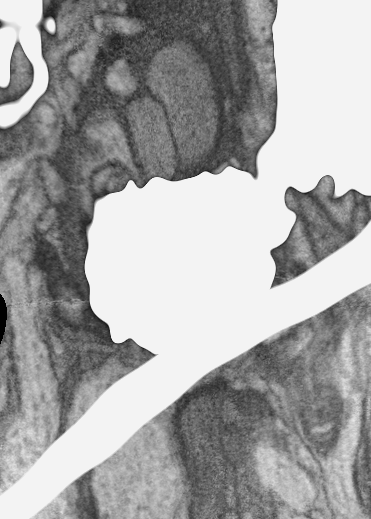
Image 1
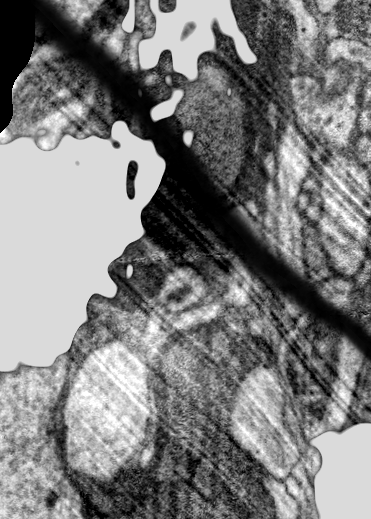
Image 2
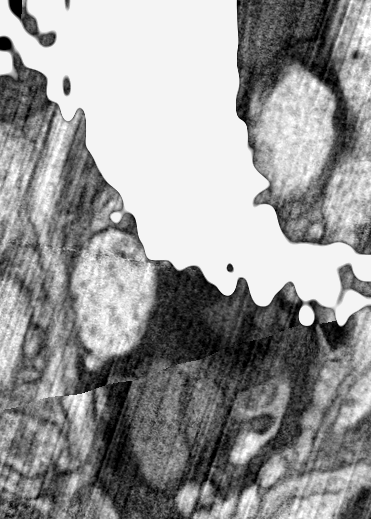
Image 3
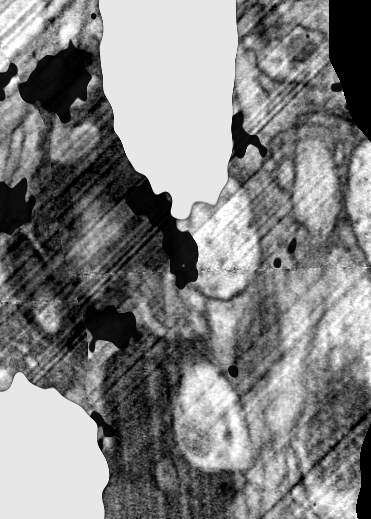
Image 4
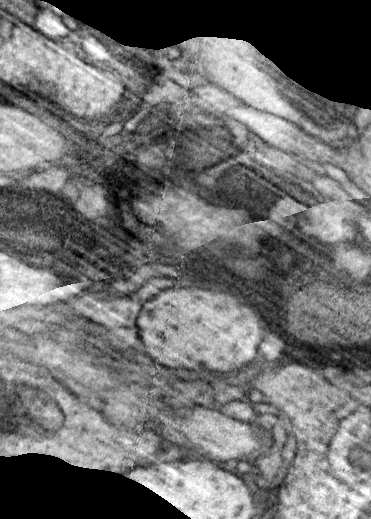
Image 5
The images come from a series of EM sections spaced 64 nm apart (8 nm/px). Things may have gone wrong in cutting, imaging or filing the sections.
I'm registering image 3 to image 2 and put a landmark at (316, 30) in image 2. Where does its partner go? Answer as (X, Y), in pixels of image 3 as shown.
(51, 508)

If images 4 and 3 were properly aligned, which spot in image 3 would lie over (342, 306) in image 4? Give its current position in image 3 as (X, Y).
(1, 198)

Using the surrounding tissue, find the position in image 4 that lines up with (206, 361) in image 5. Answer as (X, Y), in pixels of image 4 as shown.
(246, 222)

